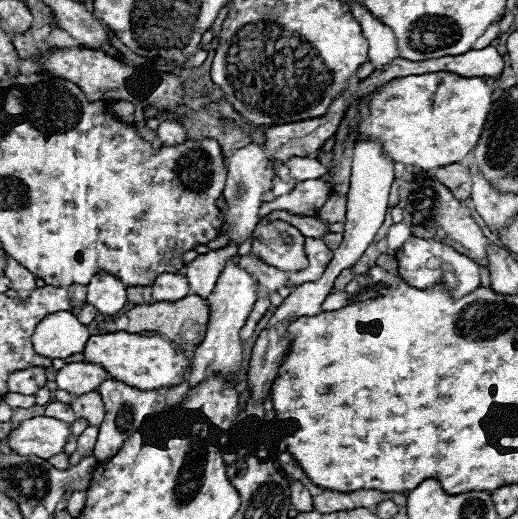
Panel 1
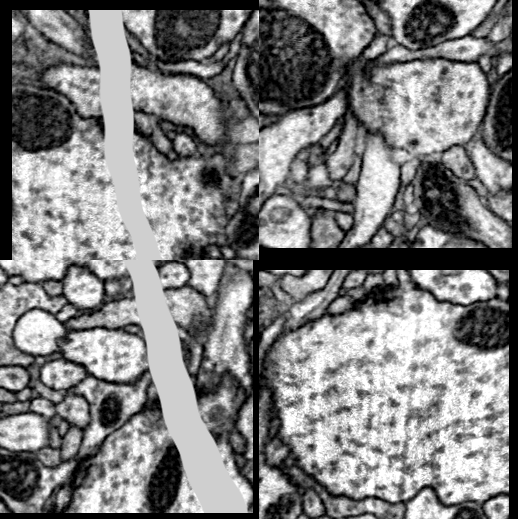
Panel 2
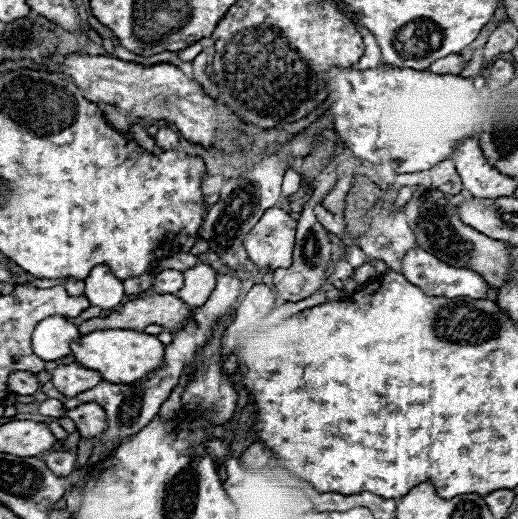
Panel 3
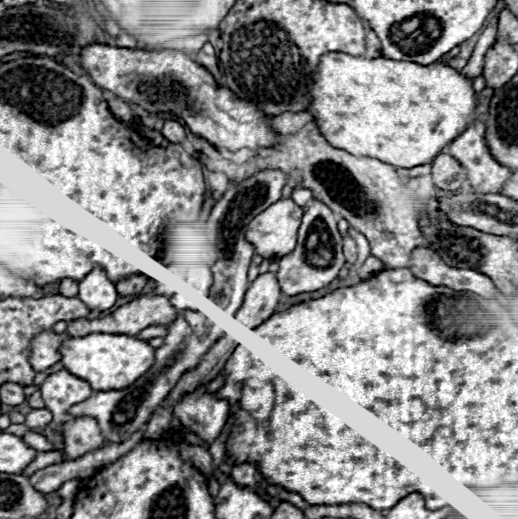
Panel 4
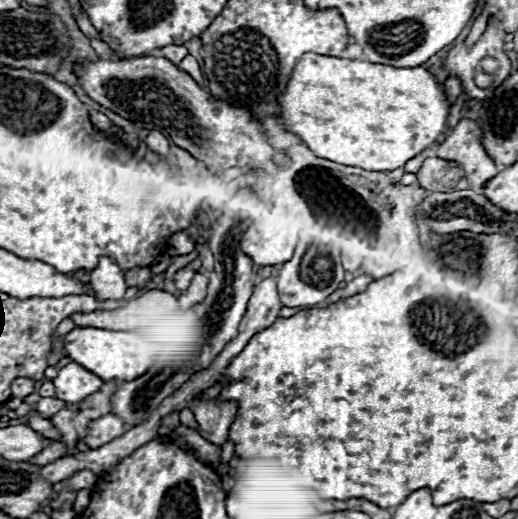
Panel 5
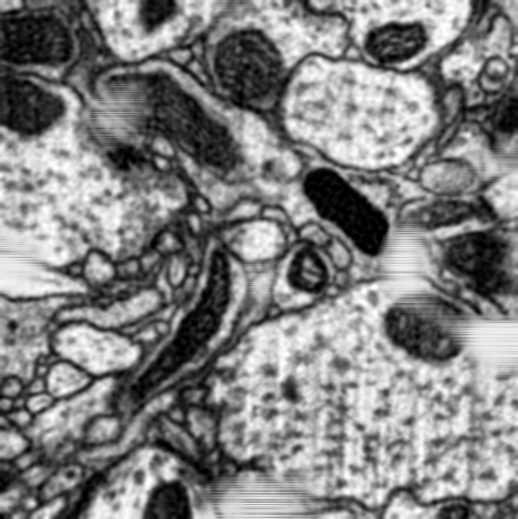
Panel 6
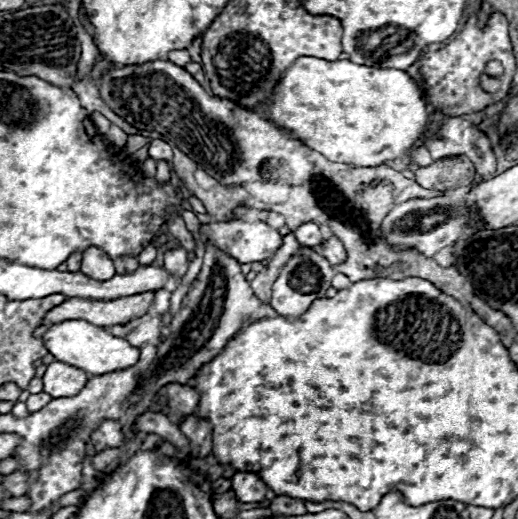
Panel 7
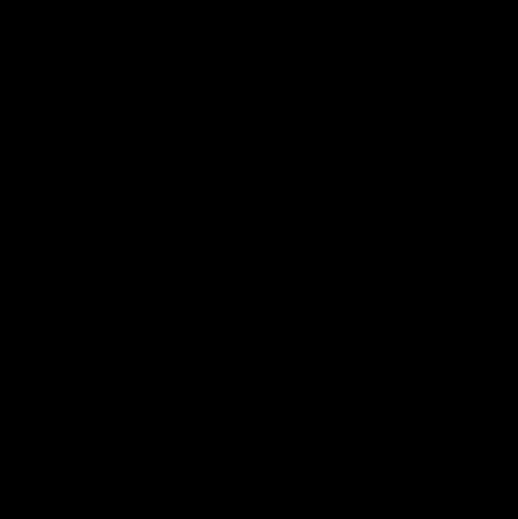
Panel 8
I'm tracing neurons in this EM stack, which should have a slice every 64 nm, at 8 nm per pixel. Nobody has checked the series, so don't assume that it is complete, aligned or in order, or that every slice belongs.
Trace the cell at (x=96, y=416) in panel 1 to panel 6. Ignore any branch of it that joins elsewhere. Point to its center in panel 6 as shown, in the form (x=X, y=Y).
(x=104, y=430)

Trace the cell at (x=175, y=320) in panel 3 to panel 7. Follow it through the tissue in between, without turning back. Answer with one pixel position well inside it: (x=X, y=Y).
(x=104, y=314)

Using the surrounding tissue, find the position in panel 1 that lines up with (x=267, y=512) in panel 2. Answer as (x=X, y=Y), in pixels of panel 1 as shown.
(x=254, y=507)

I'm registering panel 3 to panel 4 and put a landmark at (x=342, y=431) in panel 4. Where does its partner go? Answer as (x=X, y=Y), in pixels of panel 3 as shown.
(x=349, y=422)

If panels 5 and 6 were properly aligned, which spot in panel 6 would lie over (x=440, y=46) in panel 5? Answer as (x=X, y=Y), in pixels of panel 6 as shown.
(x=447, y=48)

